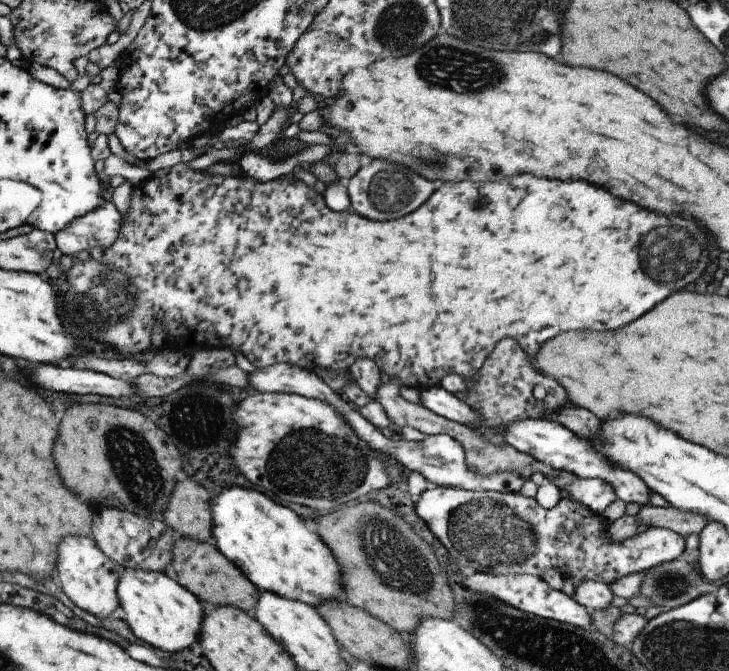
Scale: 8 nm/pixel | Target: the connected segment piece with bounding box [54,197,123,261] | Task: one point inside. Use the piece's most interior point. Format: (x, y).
(101, 227)

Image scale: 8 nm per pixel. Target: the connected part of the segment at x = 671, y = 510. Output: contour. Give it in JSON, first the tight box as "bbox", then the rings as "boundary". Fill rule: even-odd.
{"bbox":[637,504,708,537],"boundary":[[[651,504],[644,505],[637,513],[639,525],[649,527],[662,527],[670,529],[683,537],[699,532],[708,524],[707,516],[694,511],[684,510],[670,506],[655,507]]]}

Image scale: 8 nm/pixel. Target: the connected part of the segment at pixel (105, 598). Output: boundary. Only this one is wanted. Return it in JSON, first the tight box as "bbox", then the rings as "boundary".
{"bbox":[55,535,124,619],"boundary":[[[72,535],[64,538],[64,542],[60,544],[60,554],[58,554],[55,570],[55,579],[61,585],[64,594],[78,608],[86,610],[99,619],[108,619],[110,616],[114,617],[120,613],[117,586],[124,569],[108,558],[91,536]]]}

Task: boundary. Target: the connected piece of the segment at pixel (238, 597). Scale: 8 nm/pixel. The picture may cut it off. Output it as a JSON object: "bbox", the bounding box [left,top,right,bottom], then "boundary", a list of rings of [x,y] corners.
{"bbox":[171,536,261,614],"boundary":[[[176,536],[171,562],[178,582],[195,594],[204,604],[215,607],[234,607],[252,614],[261,591],[231,560],[228,560],[212,543],[203,543],[187,537]]]}

